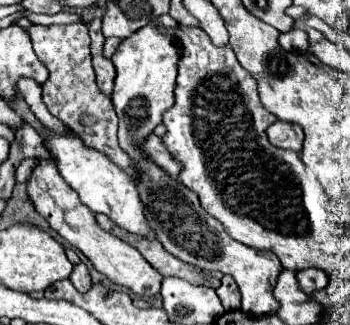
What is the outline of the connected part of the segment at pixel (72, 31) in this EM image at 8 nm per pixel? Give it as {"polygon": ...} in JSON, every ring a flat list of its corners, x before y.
{"polygon":[[34,24,32,28,28,28,28,32,32,36,36,56,50,70,50,78,42,88,42,98,50,114,62,120,76,136,80,136,86,142,86,146,112,158,112,162,120,166,132,180,140,178,140,170,134,166,132,158,118,144,118,136,116,136,118,116,112,98,102,94,100,88,96,86,88,26,86,24,68,24,68,26]]}

